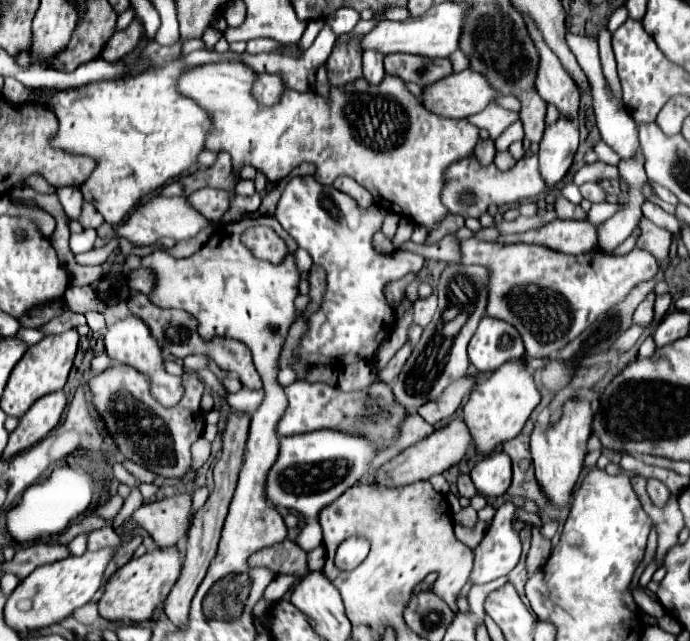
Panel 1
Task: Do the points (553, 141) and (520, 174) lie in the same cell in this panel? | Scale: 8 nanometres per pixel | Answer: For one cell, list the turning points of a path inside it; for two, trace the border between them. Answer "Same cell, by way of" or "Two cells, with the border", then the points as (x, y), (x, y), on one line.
Two cells, with the border (537, 155), (538, 172), (539, 175), (542, 177), (543, 183), (545, 184), (545, 189), (547, 191)

